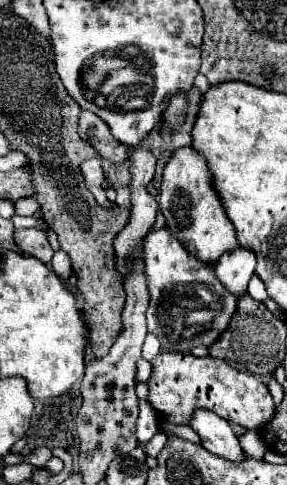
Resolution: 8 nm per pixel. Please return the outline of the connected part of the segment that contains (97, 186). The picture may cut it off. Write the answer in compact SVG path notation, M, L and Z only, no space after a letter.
M94 157L94 159L88 159L80 165L82 169L82 175L84 175L84 183L86 187L90 189L90 193L94 193L98 205L102 207L118 207L114 201L108 201L106 199L106 193L102 189L102 181L104 181L104 173L102 173L102 167L100 167L100 161Z

